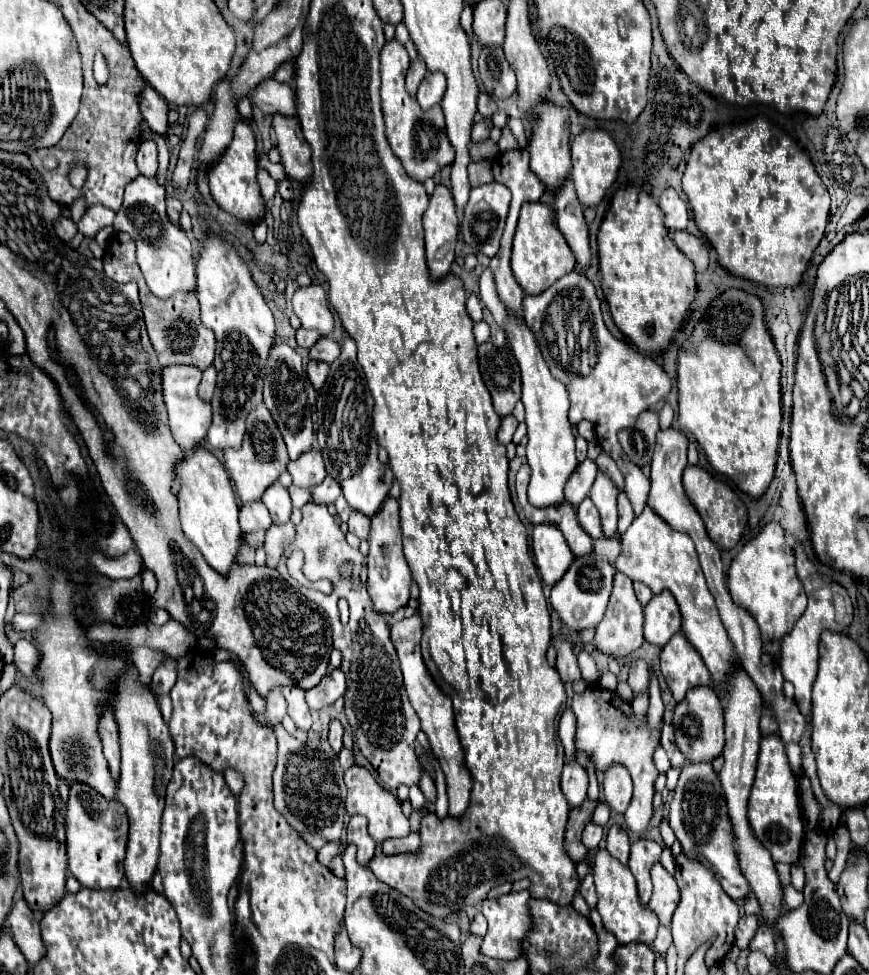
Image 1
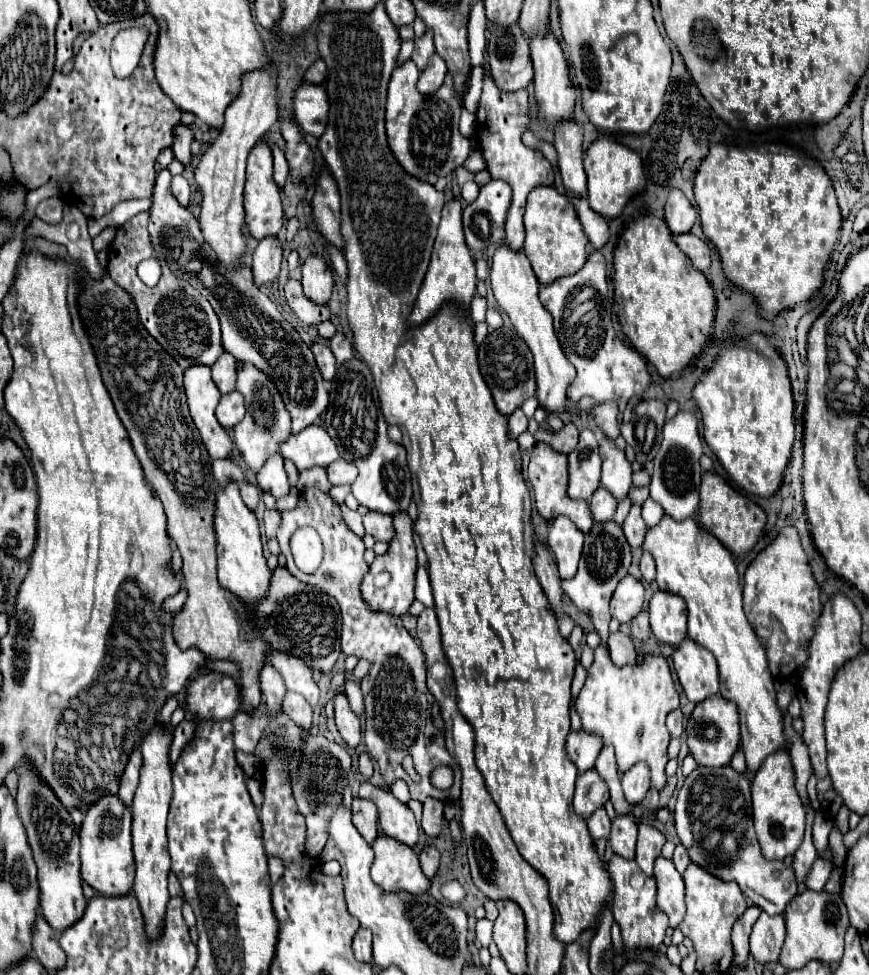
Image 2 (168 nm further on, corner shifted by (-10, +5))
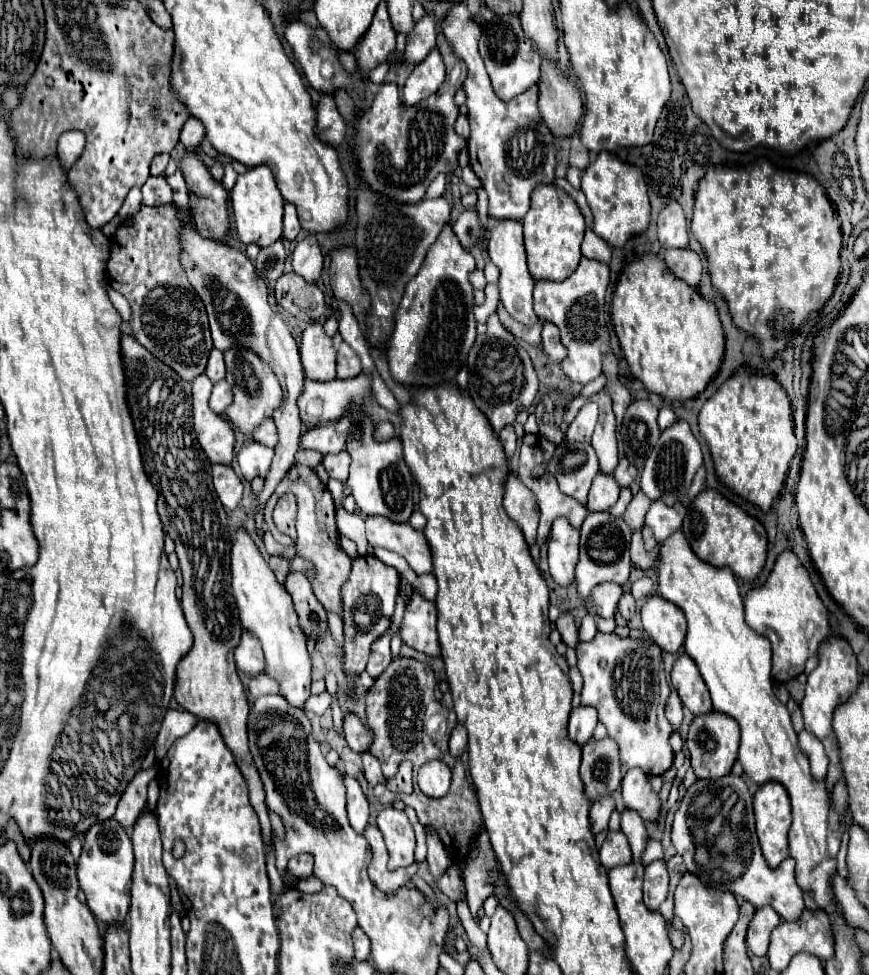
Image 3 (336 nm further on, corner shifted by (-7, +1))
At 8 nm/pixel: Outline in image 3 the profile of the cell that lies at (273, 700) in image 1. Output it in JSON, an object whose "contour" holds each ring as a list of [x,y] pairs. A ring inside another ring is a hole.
{"contour":[[[243,633],[239,649],[235,651],[237,669],[247,677],[257,677],[265,673],[265,657],[259,649],[259,641],[251,637],[251,633]]]}

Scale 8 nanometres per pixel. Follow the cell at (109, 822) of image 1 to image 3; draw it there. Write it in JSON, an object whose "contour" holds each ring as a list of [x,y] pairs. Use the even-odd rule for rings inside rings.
{"contour":[[[115,819],[95,821],[87,829],[83,839],[77,877],[87,897],[87,907],[103,925],[107,925],[109,921],[119,923],[127,917],[131,901],[131,875],[133,875],[133,847],[123,825],[119,825],[119,821]]]}

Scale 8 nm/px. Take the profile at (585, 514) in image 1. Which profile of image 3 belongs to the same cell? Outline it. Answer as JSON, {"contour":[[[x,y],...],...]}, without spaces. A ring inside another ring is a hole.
{"contour":[[[599,473],[599,477],[595,477],[595,481],[591,485],[587,509],[591,513],[609,511],[617,503],[617,497],[619,497],[619,487],[617,487],[615,479]]]}

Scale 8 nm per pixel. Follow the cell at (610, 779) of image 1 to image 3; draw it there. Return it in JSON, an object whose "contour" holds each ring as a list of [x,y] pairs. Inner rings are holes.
{"contour":[[[629,769],[623,777],[623,803],[627,809],[637,811],[643,819],[657,819],[661,811],[659,795],[651,789],[643,769]]]}

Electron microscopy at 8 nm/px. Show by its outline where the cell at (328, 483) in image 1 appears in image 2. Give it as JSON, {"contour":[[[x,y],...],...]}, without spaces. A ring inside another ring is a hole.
{"contour":[[[346,459],[334,461],[334,465],[328,465],[328,479],[332,485],[352,485],[352,481],[358,477],[358,469],[354,463]]]}

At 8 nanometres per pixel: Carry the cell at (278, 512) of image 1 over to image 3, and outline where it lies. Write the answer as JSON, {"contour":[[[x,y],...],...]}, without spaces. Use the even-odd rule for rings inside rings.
{"contour":[[[251,441],[247,443],[239,455],[237,455],[237,461],[239,461],[239,467],[241,467],[241,473],[247,481],[253,481],[257,475],[265,479],[265,475],[269,473],[269,467],[271,467],[271,461],[273,461],[273,451],[259,445],[257,441]]]}

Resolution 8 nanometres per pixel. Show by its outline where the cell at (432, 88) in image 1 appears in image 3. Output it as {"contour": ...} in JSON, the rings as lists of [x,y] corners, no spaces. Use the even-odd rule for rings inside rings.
{"contour":[[[433,49],[425,57],[425,61],[415,65],[413,73],[405,81],[405,87],[403,87],[405,105],[415,105],[427,99],[429,95],[433,95],[441,87],[443,79],[445,79],[445,65],[441,61],[439,51]]]}

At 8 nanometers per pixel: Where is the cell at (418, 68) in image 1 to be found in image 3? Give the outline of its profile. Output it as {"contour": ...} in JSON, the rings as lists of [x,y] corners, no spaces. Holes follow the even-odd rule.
{"contour":[[[423,17],[419,23],[415,23],[415,29],[407,35],[407,47],[405,57],[411,63],[421,63],[427,53],[437,45],[437,25],[435,17]]]}

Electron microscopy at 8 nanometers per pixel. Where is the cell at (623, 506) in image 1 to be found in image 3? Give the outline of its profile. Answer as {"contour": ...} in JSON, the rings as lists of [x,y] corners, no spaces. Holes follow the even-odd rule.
{"contour":[[[633,531],[633,537],[631,537],[631,561],[639,569],[653,569],[655,557],[657,557],[657,551],[653,551],[653,553],[647,553],[645,551],[641,531]]]}

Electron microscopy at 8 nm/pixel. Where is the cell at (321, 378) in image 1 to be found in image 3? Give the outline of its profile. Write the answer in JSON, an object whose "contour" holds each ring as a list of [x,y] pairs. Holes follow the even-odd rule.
{"contour":[[[309,325],[299,343],[299,351],[303,357],[305,377],[311,381],[331,381],[337,377],[335,373],[335,347],[333,341],[327,339],[323,325]]]}

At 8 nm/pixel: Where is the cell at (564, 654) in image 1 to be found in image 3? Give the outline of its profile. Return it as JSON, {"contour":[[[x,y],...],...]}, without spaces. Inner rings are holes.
{"contour":[[[511,473],[507,481],[507,495],[505,495],[505,511],[507,515],[519,525],[523,531],[523,537],[527,545],[537,543],[537,521],[539,521],[539,509],[535,505],[535,497],[531,497],[531,491]]]}

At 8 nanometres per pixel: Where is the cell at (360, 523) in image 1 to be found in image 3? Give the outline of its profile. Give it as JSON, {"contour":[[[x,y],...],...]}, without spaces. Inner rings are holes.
{"contour":[[[367,517],[365,525],[367,525],[367,541],[373,547],[385,547],[389,551],[399,553],[401,557],[407,559],[411,569],[419,575],[431,573],[431,553],[427,553],[427,541],[423,541],[423,531],[413,529],[409,523],[393,523],[385,517]]]}

